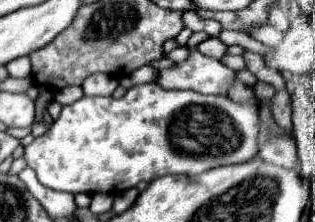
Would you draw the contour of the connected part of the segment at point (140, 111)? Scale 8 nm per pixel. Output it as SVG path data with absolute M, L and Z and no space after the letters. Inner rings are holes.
M141 84L129 88L121 98L89 98L63 106L61 116L51 124L45 136L25 146L25 162L37 172L47 188L69 194L117 194L135 188L139 182L151 182L165 174L195 176L207 168L239 164L257 156L259 144L259 104L239 104L227 96L207 96L195 90L165 90L159 84Z

